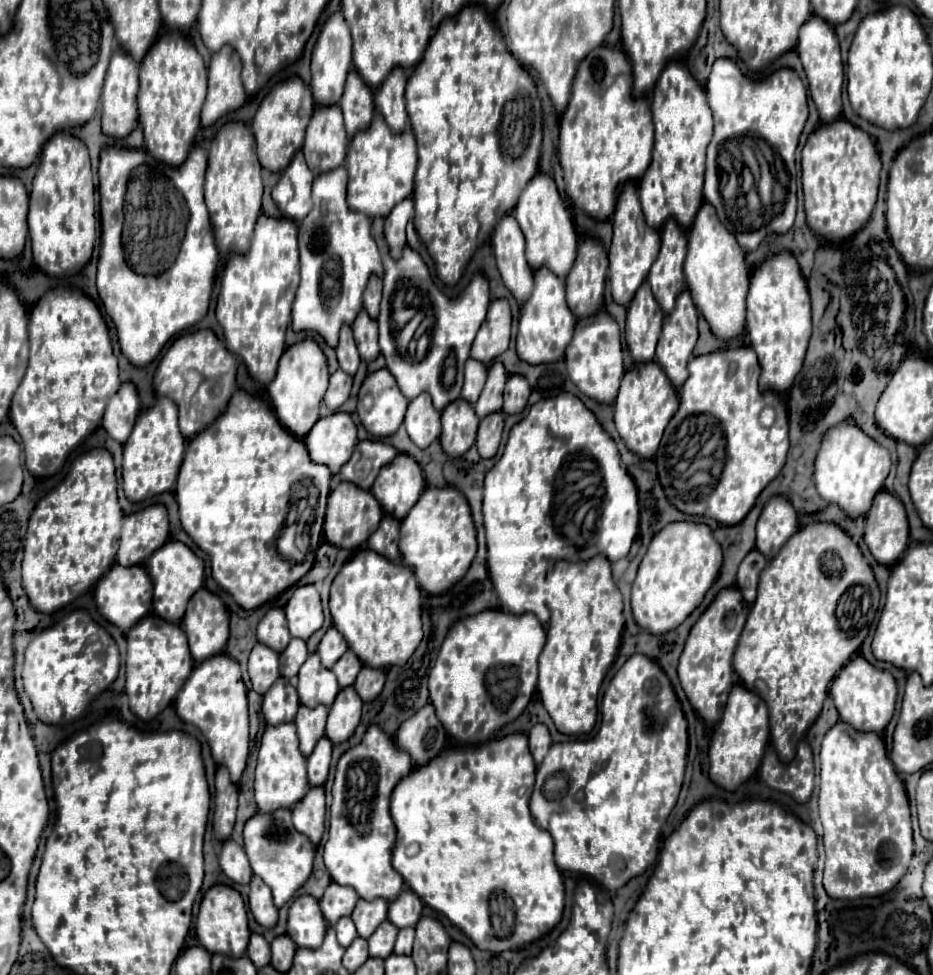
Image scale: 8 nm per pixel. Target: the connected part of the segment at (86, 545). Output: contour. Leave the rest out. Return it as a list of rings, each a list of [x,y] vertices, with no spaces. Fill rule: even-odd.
[[[97,448],[75,458],[65,480],[35,506],[29,518],[23,546],[23,588],[37,612],[53,614],[65,608],[77,596],[89,592],[99,582],[99,578],[115,564],[121,520],[123,510],[117,500],[117,478],[111,454],[105,448]]]

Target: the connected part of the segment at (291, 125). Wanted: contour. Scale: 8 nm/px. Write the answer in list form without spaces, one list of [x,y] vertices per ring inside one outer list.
[[[291,78],[285,82],[279,82],[273,86],[273,90],[263,98],[253,122],[251,130],[257,142],[257,154],[259,162],[265,170],[269,172],[283,172],[285,166],[289,166],[293,154],[301,150],[303,138],[305,138],[305,128],[311,120],[311,114],[315,110],[315,102],[311,96],[311,90],[303,80]]]

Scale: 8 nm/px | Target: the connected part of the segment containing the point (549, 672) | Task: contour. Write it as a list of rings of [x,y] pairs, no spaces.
[[[593,558],[593,562],[565,562],[559,560],[553,572],[547,576],[547,606],[551,610],[547,644],[539,656],[537,693],[555,722],[557,730],[567,736],[589,734],[597,722],[597,696],[601,682],[613,664],[621,634],[623,634],[623,602],[621,592],[611,576],[611,564],[605,558]]]

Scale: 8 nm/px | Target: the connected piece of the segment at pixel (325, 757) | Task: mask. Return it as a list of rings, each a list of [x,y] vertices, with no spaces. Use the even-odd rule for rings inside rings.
[[[321,738],[317,742],[313,754],[307,758],[307,770],[309,770],[309,786],[325,786],[331,766],[331,742],[329,738]]]

